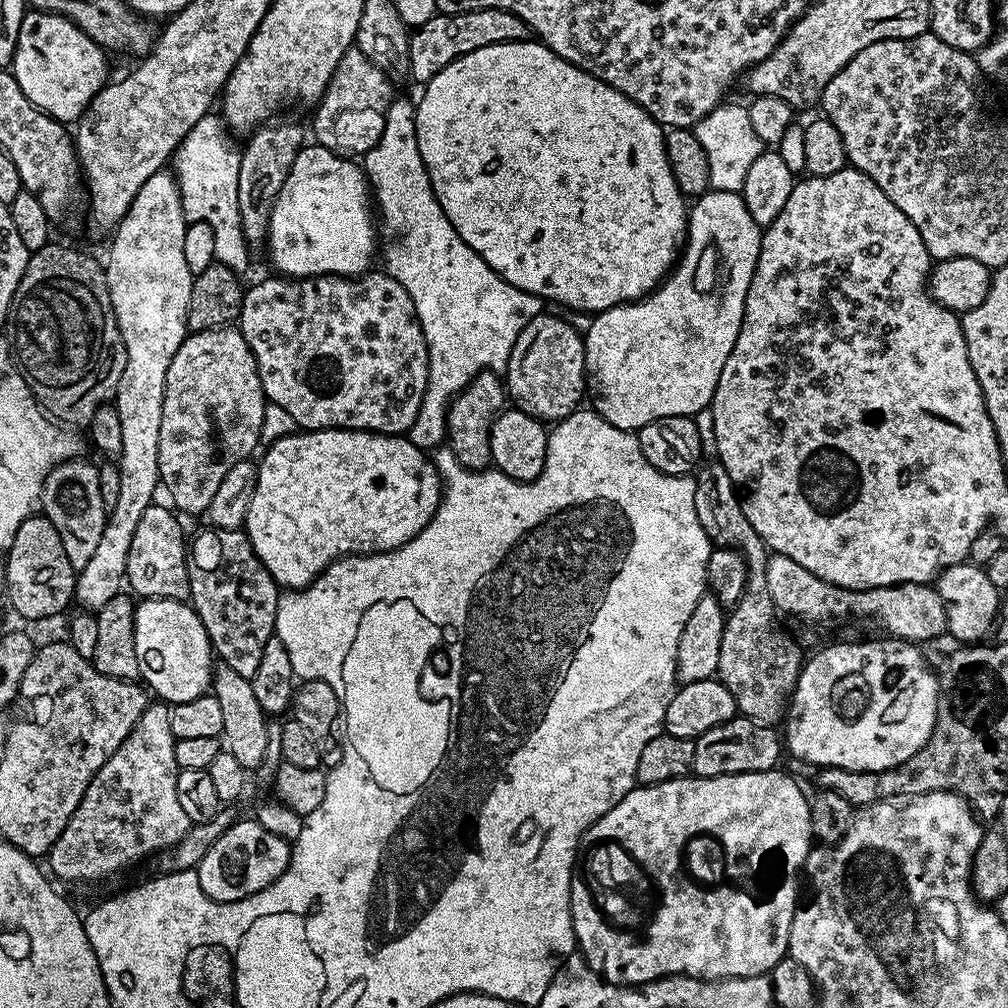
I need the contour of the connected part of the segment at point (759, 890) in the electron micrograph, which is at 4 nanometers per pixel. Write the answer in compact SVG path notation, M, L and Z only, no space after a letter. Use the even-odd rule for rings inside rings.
M781 770L730 774L729 776L698 776L689 774L661 784L637 786L598 822L584 831L580 851L572 873L572 921L576 947L585 962L609 984L639 986L664 976L689 976L695 980L733 980L771 973L779 960L788 955L790 922L796 913L798 885L802 869L814 839L811 832L809 797L792 776Z

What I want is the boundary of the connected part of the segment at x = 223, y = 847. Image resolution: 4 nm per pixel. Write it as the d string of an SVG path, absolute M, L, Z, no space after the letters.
M237 819L222 833L218 842L206 850L202 862L195 870L198 882L207 896L225 904L258 894L258 890L274 883L286 870L289 855L289 841L270 834L270 830L262 830L255 819Z

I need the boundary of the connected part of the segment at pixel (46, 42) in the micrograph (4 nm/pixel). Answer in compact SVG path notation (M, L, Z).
M28 10L25 11L22 26L18 30L16 53L10 71L18 86L22 86L22 94L30 98L35 108L41 108L47 116L52 116L61 122L69 122L68 120L76 122L84 115L92 99L100 93L100 89L109 79L108 60L104 55L106 55L105 49L92 41L81 28L74 26L74 22L49 12Z

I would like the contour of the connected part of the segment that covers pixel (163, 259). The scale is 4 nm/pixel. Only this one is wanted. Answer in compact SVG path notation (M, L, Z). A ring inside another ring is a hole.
M171 171L156 172L146 182L142 182L142 190L130 202L126 214L120 219L111 233L112 249L108 252L104 277L108 279L108 293L112 309L116 315L116 324L120 327L120 336L124 339L126 350L126 370L122 370L122 378L116 387L114 406L118 410L118 422L122 422L122 454L118 457L120 478L122 480L118 493L118 502L114 510L108 512L108 521L102 530L102 539L94 549L90 562L82 566L76 573L75 603L84 610L99 610L110 602L110 598L121 595L128 574L128 555L130 542L134 542L134 529L137 528L142 514L157 499L156 488L161 487L158 470L158 434L162 430L162 398L166 386L166 370L170 370L170 362L174 362L174 354L178 354L178 346L182 346L188 330L188 307L194 276L186 266L183 254L183 243L189 221L184 218L182 198L176 185L175 175Z

